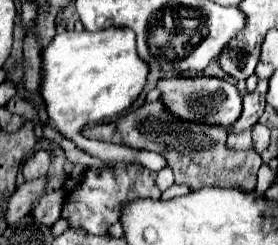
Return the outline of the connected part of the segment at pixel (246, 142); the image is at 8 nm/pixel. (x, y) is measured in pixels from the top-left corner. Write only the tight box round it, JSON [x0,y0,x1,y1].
[228,130,252,150]

